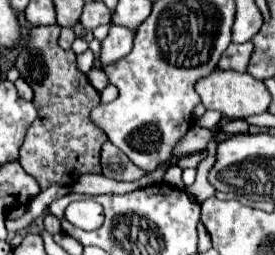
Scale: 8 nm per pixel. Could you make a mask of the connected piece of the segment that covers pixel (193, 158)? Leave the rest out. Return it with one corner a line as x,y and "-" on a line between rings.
201,151
201,153
193,153
193,155
185,155
185,157
181,157
181,159
177,161
177,165
179,165
181,169
197,167
197,165
203,161
203,157
205,157
205,153
203,153
203,151

